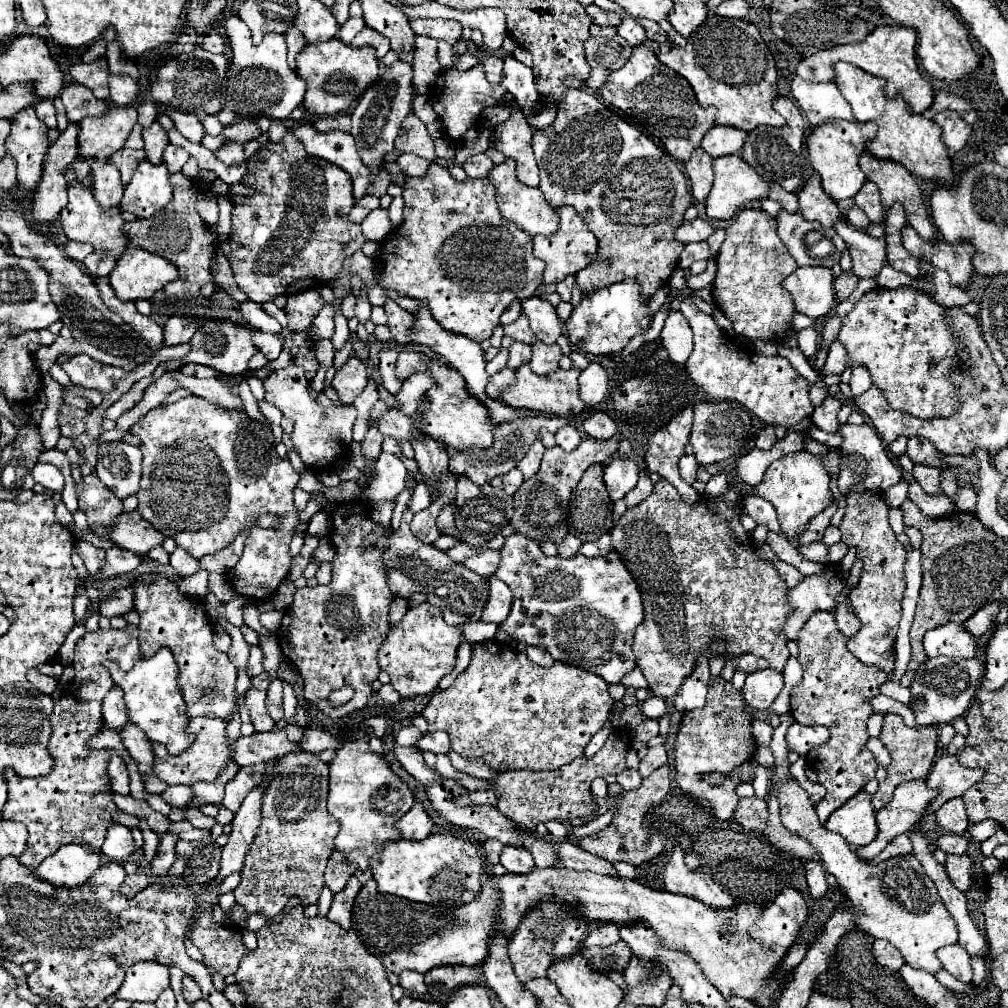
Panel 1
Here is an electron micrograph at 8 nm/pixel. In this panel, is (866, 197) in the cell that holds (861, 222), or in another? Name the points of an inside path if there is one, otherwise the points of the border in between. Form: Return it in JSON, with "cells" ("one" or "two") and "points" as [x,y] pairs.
{"cells":"two","points":[[851,205],[860,207],[860,209],[862,209],[862,211],[864,211],[864,213],[866,213],[866,215],[868,216],[870,223]]}

